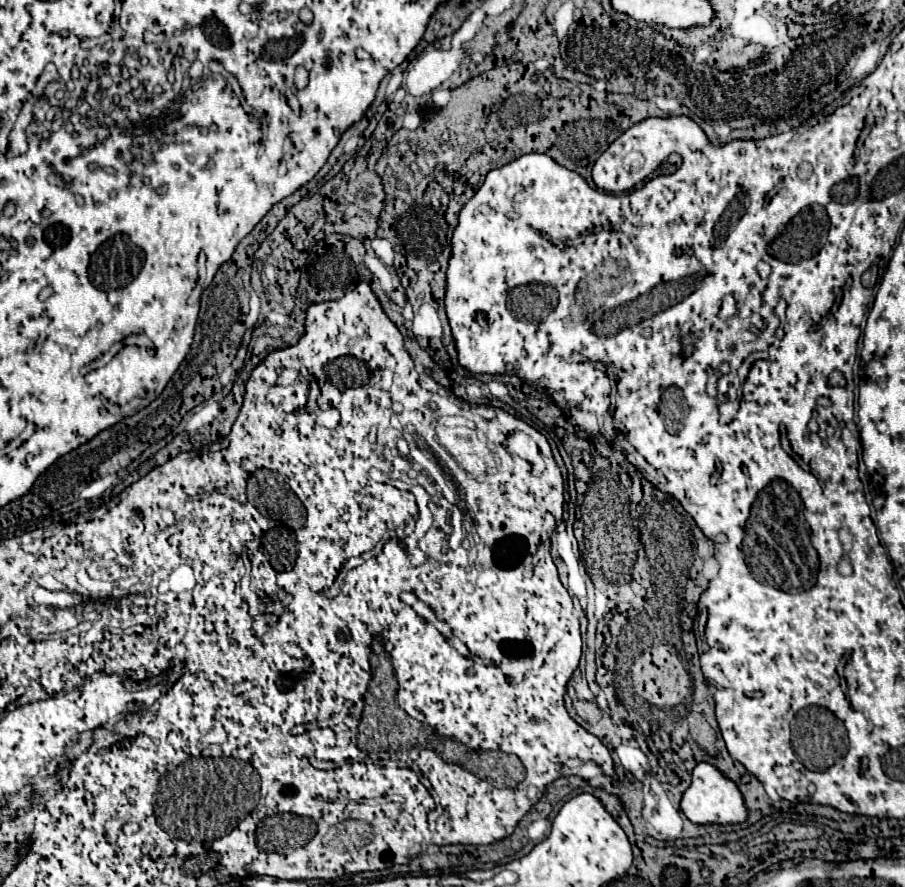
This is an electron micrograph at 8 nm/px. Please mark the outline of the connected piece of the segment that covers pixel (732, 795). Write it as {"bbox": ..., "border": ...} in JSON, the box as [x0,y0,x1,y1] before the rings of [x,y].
{"bbox":[680,762,748,826],"border":[[[698,762],[694,766],[692,784],[684,792],[684,796],[680,800],[680,808],[682,808],[684,816],[694,824],[728,826],[728,824],[742,824],[748,818],[744,796],[738,790],[738,786],[728,776],[724,776],[716,766],[712,766],[710,762]]]}

